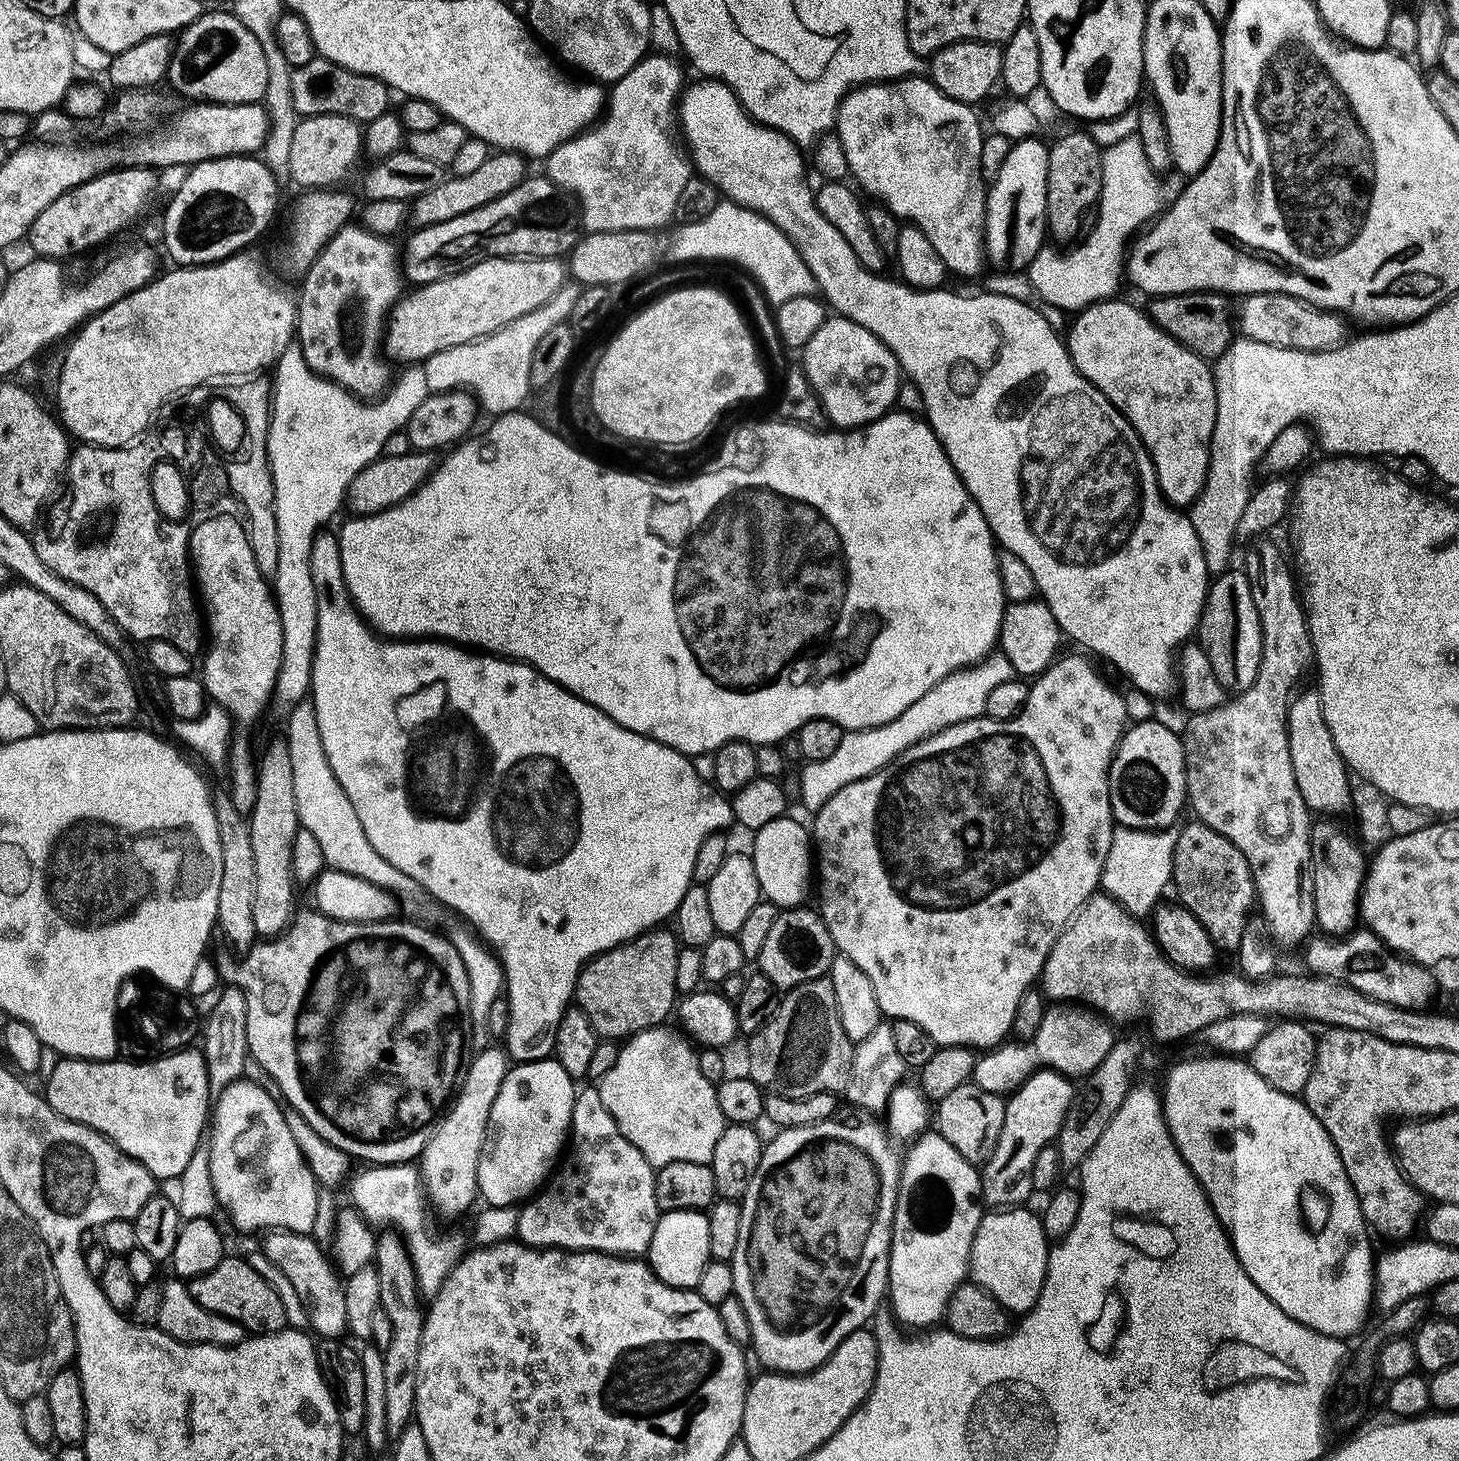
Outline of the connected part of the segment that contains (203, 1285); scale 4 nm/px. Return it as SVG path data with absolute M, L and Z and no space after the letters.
M225 1255L214 1270L191 1277L187 1285L190 1298L194 1298L198 1306L238 1322L249 1333L280 1332L288 1324L288 1312L282 1306L282 1298L278 1298L278 1290L274 1290L274 1286L270 1286L270 1282L266 1282L266 1278L262 1278L262 1274L258 1274L243 1255Z

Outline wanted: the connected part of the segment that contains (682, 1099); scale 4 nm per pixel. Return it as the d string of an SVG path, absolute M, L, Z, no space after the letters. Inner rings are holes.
M661 1026L628 1037L623 1041L618 1062L614 1062L614 1067L598 1081L602 1106L610 1110L614 1122L618 1122L618 1130L638 1146L642 1158L656 1170L670 1162L711 1164L714 1146L718 1146L718 1138L722 1138L722 1130L726 1127L722 1110L718 1110L716 1085L702 1075L697 1049L679 1031L676 1032Z

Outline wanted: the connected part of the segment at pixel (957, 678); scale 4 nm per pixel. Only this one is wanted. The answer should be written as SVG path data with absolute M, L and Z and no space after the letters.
M1000 650L993 651L991 656L958 672L951 672L942 678L918 702L906 706L898 718L886 722L877 728L861 728L845 731L842 742L838 742L838 750L830 754L830 758L807 761L800 772L800 800L809 810L821 808L823 804L842 786L850 782L858 782L879 768L885 768L896 757L901 756L911 744L917 744L940 732L943 728L954 726L958 722L977 720L984 715L986 697L1002 682L1013 679L1014 673L1010 662Z

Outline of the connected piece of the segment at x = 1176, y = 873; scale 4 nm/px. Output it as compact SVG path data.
M1191 822L1178 831L1178 842L1172 855L1172 884L1179 903L1205 927L1213 940L1213 946L1221 953L1235 953L1242 942L1242 930L1246 930L1248 917L1257 907L1256 887L1246 854L1238 850L1218 830L1199 822Z

